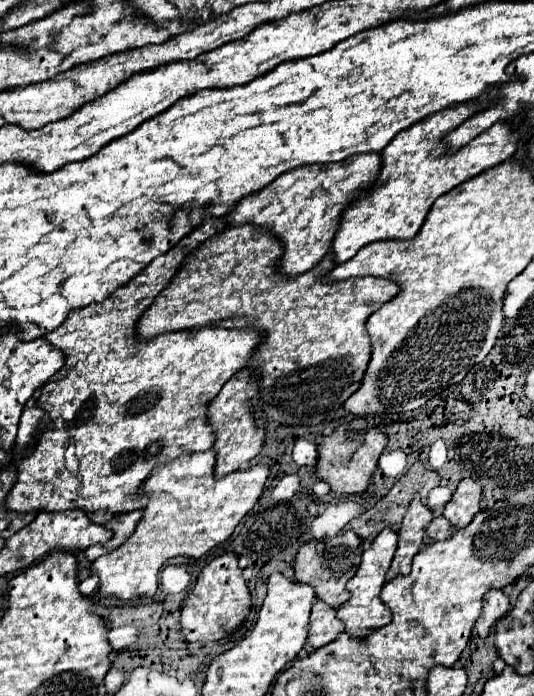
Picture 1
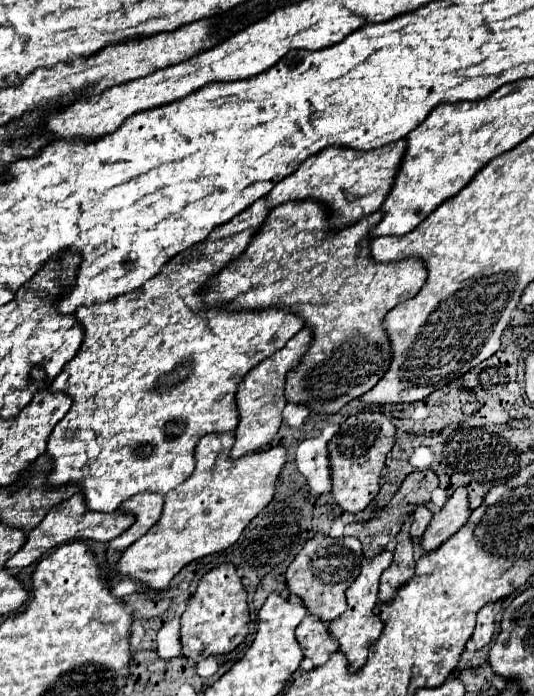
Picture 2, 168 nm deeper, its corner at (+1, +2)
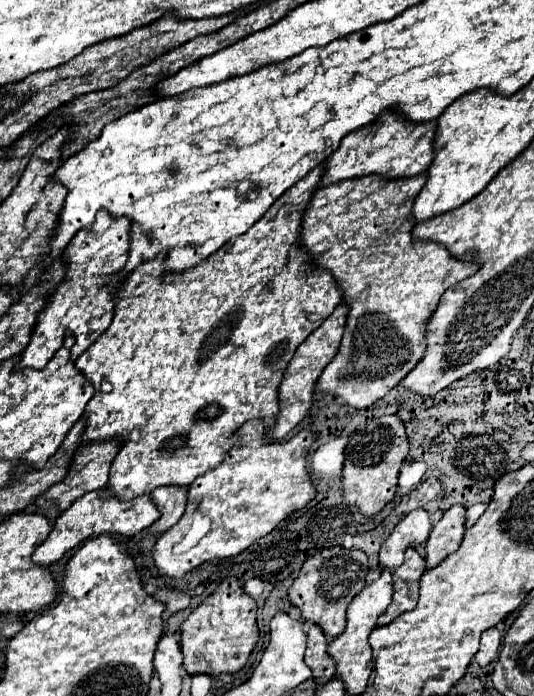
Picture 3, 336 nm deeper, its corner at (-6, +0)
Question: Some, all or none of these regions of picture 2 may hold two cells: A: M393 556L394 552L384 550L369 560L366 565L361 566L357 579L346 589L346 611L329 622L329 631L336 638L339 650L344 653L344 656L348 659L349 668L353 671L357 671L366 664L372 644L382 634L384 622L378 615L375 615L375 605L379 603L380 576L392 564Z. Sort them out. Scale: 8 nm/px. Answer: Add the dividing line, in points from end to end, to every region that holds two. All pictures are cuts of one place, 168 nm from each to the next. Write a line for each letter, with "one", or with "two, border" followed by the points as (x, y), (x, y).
A: one

